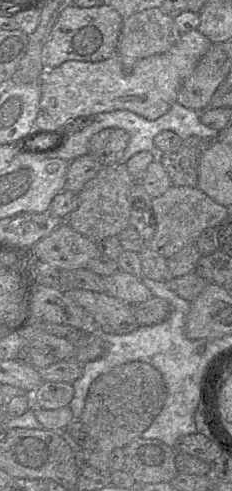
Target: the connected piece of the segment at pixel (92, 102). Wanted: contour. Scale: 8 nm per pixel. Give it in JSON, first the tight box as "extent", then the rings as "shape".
{"extent":[35,29,211,141],"shape":[[[198,29],[189,31],[169,51],[140,60],[131,74],[123,72],[117,54],[100,62],[66,61],[54,69],[45,67],[39,79],[41,98],[35,119],[36,133],[55,141],[71,120],[115,110],[129,110],[147,120],[160,118],[176,102],[181,85],[211,44]]]}

